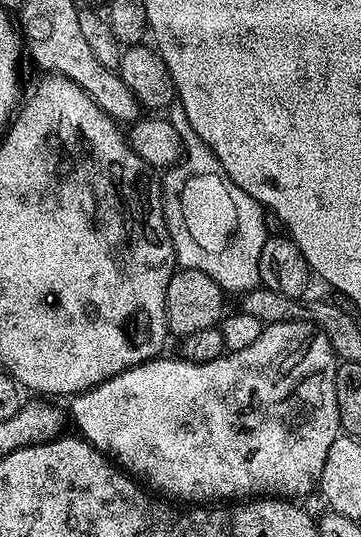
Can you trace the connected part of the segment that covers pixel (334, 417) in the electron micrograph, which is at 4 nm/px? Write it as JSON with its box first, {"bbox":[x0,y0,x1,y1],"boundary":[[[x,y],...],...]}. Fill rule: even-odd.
{"bbox":[68,321,340,502],"boundary":[[[311,321],[265,325],[252,346],[203,364],[181,358],[162,359],[146,360],[73,397],[68,416],[79,428],[81,439],[109,456],[147,489],[163,492],[158,494],[171,496],[166,498],[174,502],[298,498],[294,496],[306,496],[319,487],[324,458],[328,458],[328,449],[340,435],[334,381],[339,361],[328,338]]]}

